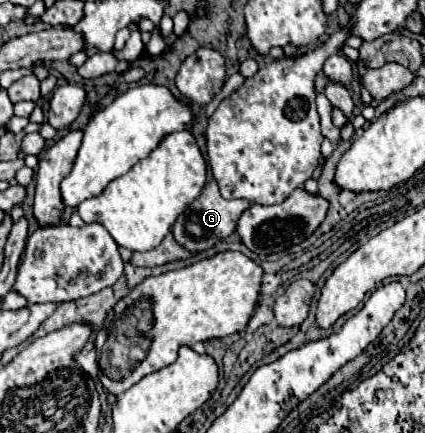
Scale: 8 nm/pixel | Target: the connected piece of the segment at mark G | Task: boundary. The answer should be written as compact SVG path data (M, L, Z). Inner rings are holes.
M210 180L204 186L202 194L178 216L178 220L172 228L172 234L184 248L188 248L192 252L204 252L204 250L212 248L214 242L222 240L234 232L236 222L246 208L250 208L248 200L226 200L226 198L222 198L216 180Z

